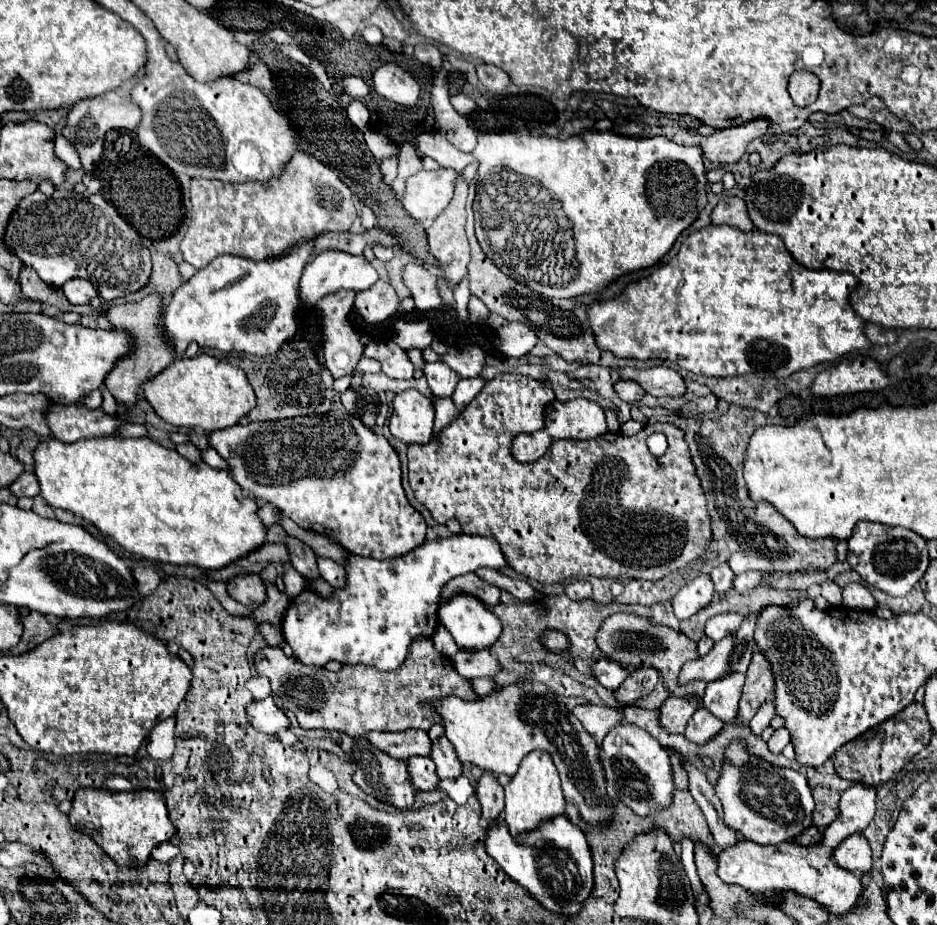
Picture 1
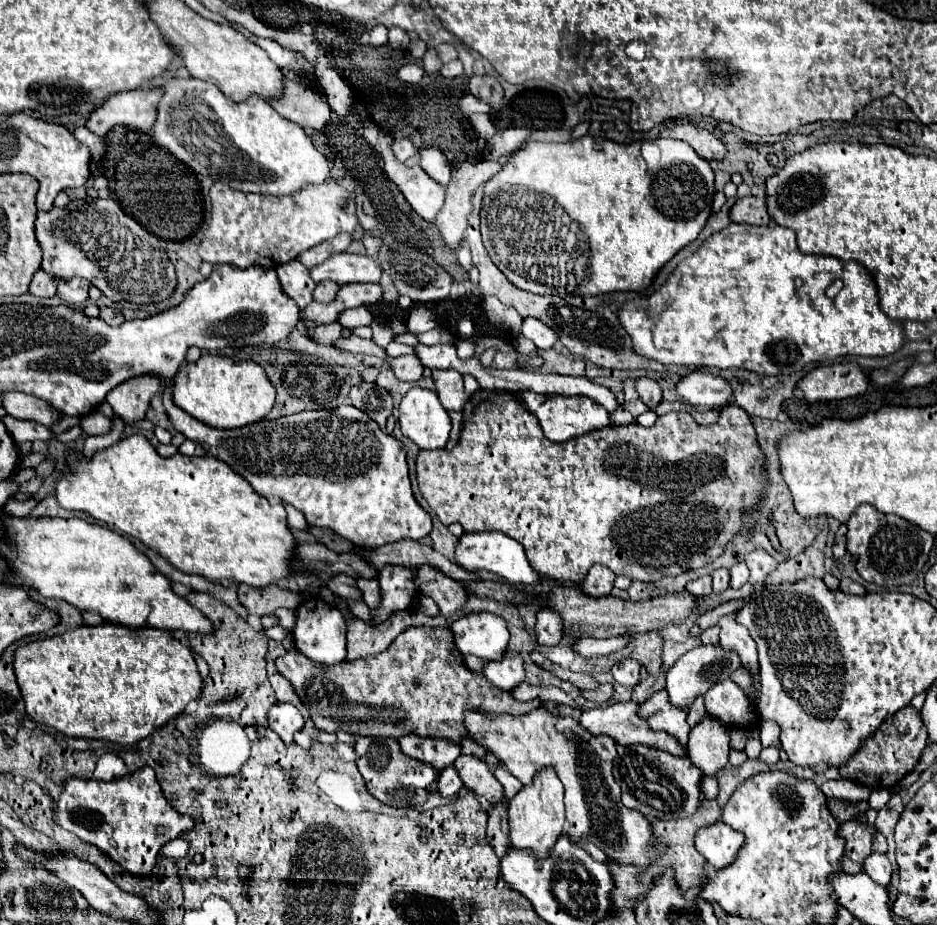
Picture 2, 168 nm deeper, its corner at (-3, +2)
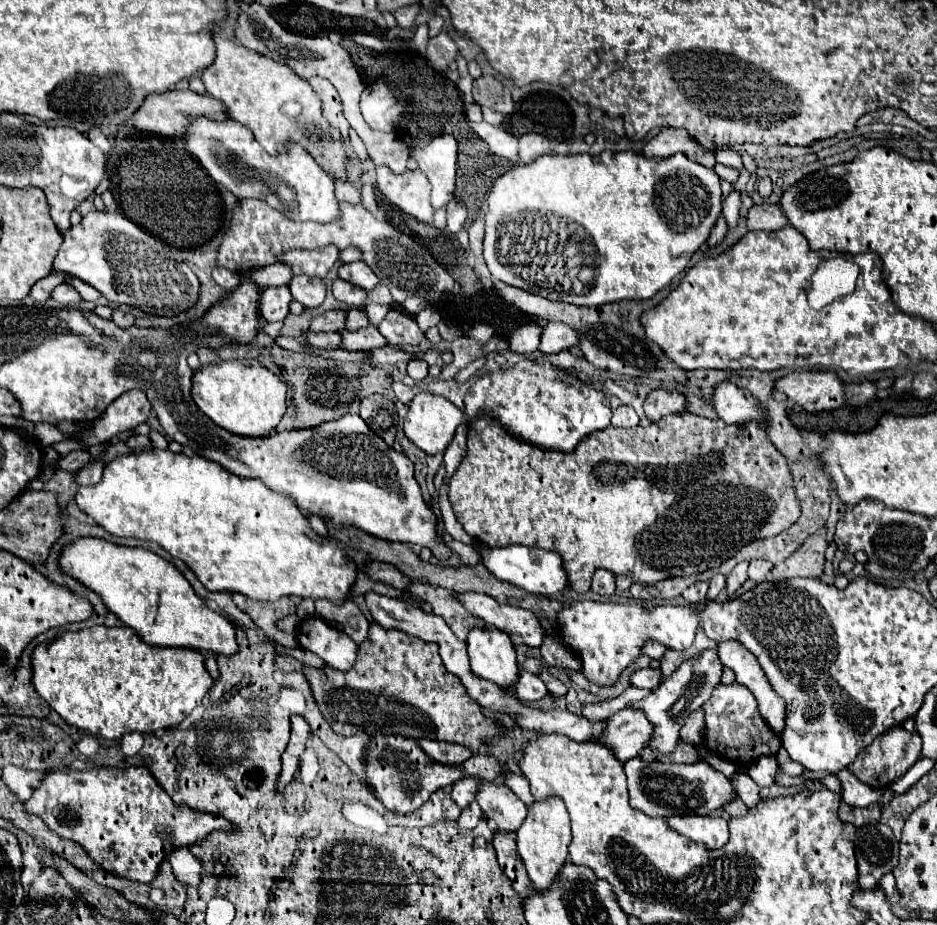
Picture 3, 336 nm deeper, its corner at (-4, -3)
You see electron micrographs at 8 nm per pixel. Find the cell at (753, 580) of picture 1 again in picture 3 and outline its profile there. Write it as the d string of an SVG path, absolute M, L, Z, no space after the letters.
M741 562L727 576L727 594L729 596L733 596L741 588L741 584L747 580L747 566L749 566L749 562Z

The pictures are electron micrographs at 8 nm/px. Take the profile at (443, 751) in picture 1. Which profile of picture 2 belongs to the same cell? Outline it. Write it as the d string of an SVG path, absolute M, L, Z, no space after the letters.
M460 755L456 759L454 767L458 769L464 785L472 793L484 797L492 805L496 805L496 803L508 803L508 799L504 797L502 785L490 773L490 769L488 769L488 765L484 761L480 761L478 757L472 757L472 755Z

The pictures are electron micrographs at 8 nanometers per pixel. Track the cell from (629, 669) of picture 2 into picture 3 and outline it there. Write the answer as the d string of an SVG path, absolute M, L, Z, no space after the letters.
M659 668L635 670L635 672L629 676L631 686L635 686L635 688L647 688L647 690L655 690L655 688L659 686L659 680L661 680Z

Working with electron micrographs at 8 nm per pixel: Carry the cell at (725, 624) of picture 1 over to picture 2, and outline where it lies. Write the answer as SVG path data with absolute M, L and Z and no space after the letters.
M726 615L718 623L722 627L720 631L720 647L736 653L740 657L740 665L748 669L752 677L752 689L760 693L760 675L758 675L758 659L756 659L756 643L750 637L748 629L744 629L740 623L732 619L732 615Z

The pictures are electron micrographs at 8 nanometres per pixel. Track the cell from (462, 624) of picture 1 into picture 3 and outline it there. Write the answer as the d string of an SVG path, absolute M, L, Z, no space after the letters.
M471 628L467 634L467 652L471 670L505 688L511 686L519 674L515 660L515 646L511 638L497 628Z

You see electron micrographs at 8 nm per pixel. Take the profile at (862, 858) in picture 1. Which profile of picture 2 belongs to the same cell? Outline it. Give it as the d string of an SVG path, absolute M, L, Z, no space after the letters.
M872 853L866 861L864 861L864 871L880 885L888 885L890 877L892 877L892 865L888 861L886 855L882 853Z

